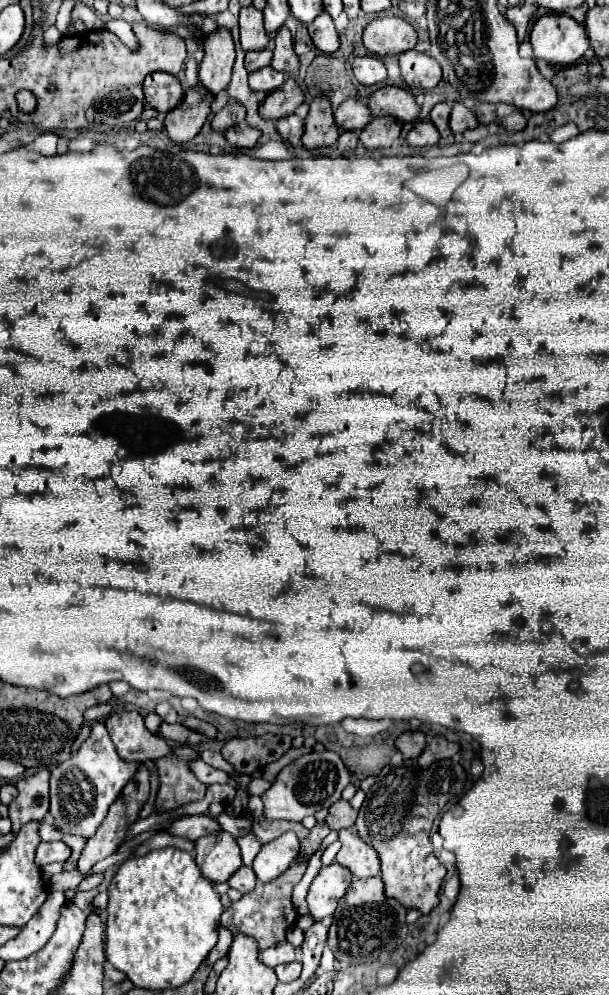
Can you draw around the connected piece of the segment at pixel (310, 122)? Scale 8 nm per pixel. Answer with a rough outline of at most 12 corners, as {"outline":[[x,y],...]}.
{"outline":[[326,96],[310,102],[302,144],[332,146],[340,136]]}

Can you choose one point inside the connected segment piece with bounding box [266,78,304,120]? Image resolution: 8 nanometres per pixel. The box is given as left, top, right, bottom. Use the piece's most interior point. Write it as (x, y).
(285, 100)

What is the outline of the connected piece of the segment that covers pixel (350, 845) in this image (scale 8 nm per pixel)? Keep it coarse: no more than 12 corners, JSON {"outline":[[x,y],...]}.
{"outline":[[340,830],[336,862],[354,878],[380,872],[378,852],[358,834]]}

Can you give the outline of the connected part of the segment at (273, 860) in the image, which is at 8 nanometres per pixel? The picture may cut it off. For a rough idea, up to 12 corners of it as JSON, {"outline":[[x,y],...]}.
{"outline":[[294,832],[264,844],[252,864],[262,884],[290,868],[300,852]]}

